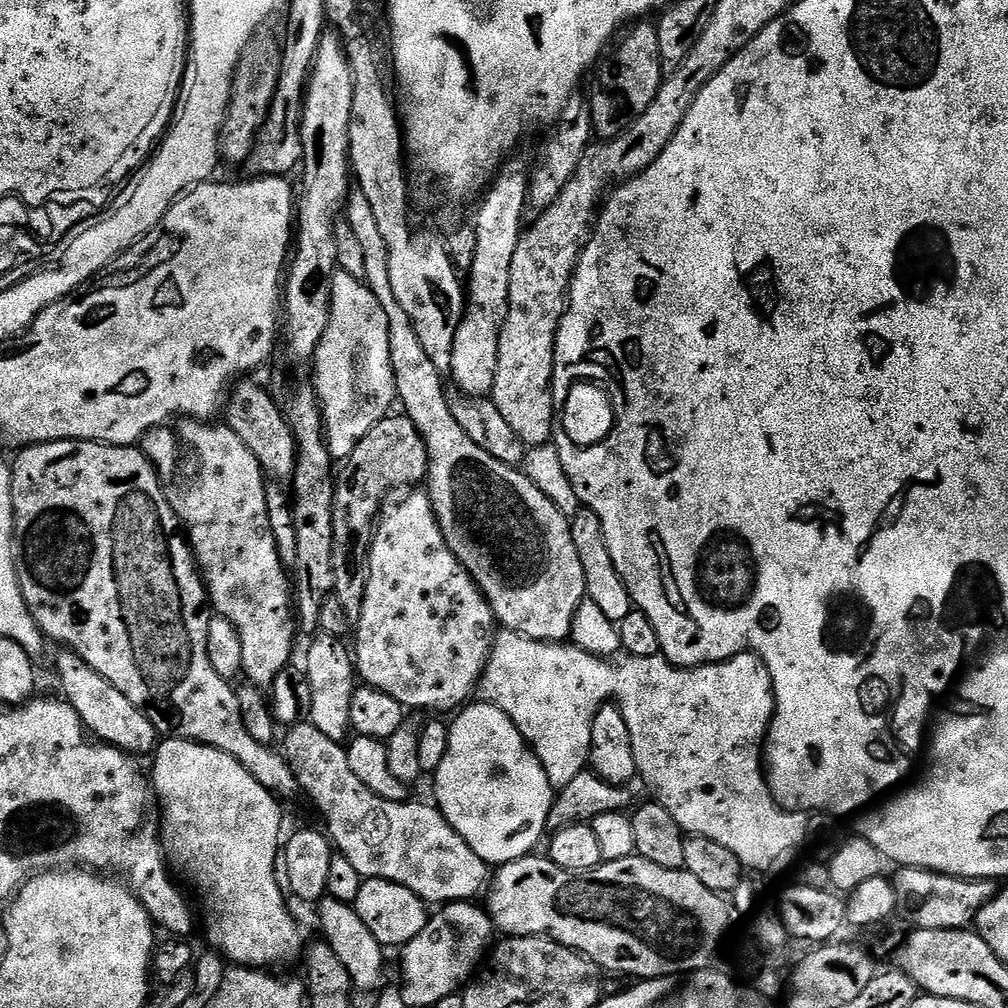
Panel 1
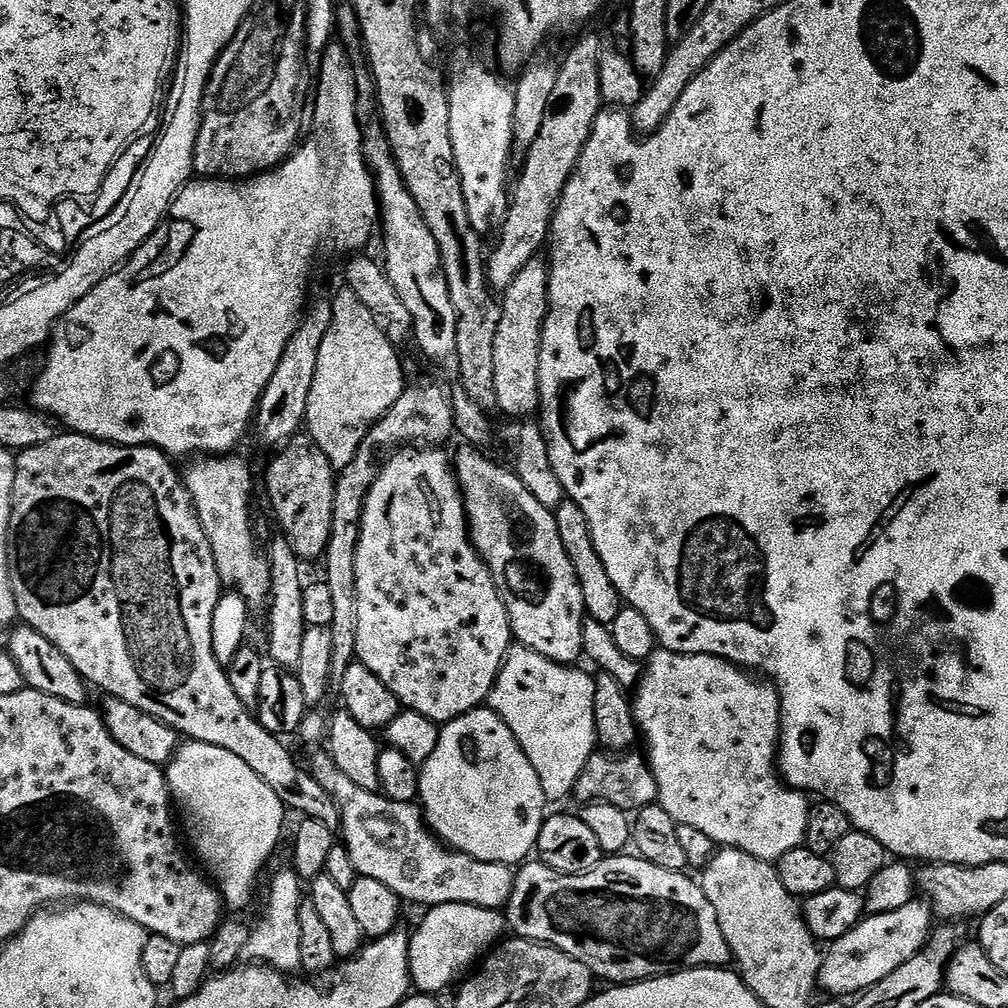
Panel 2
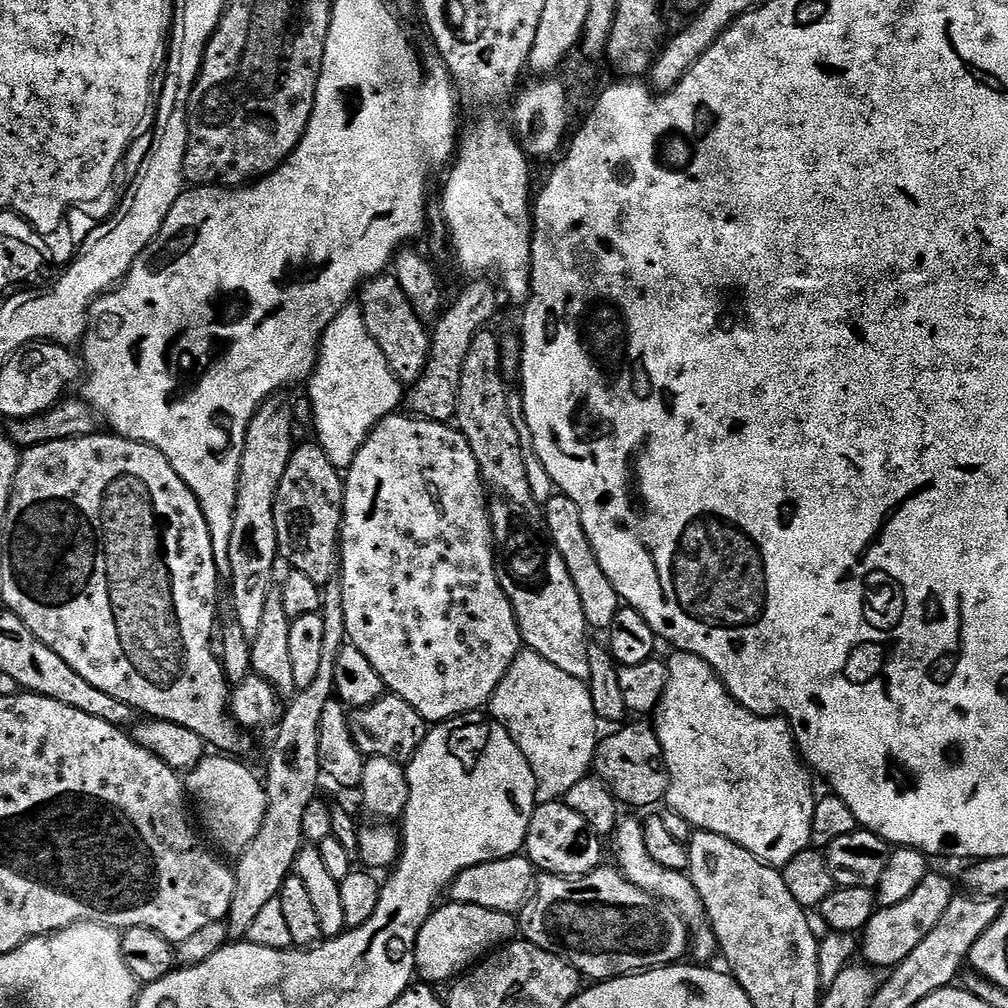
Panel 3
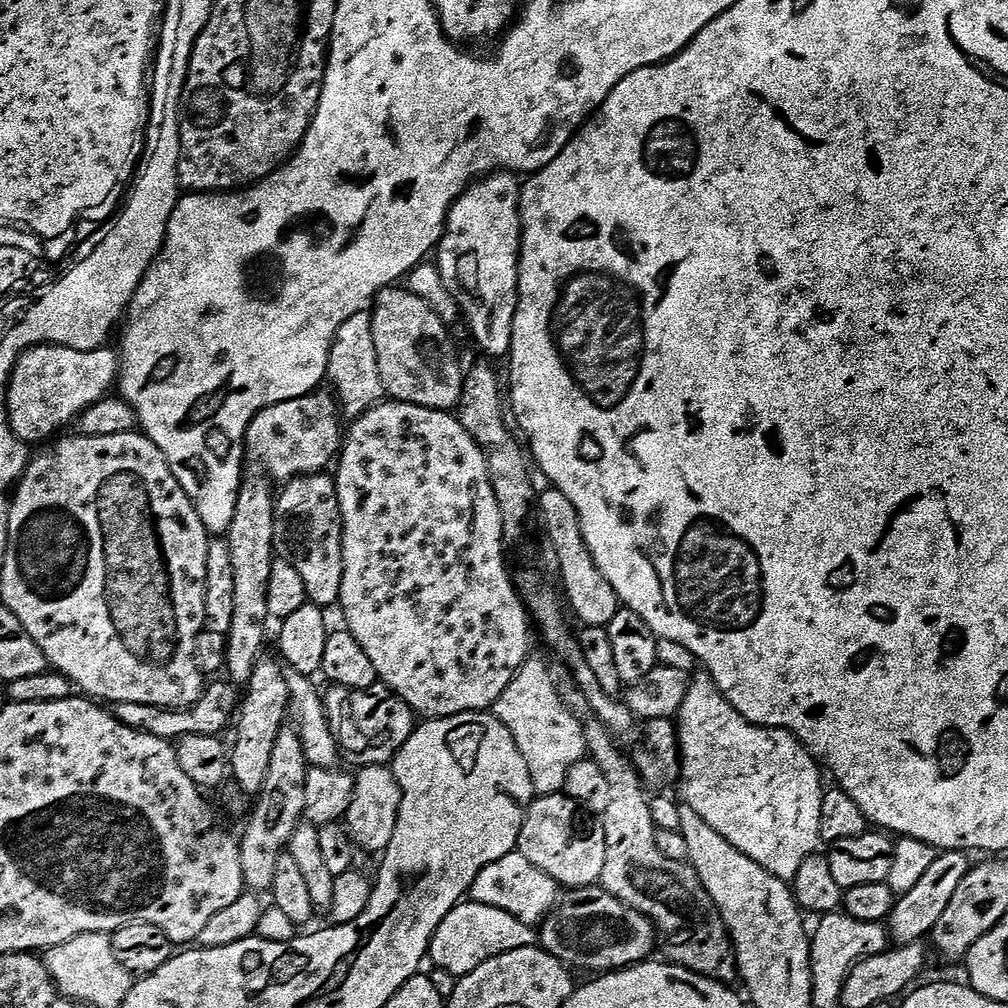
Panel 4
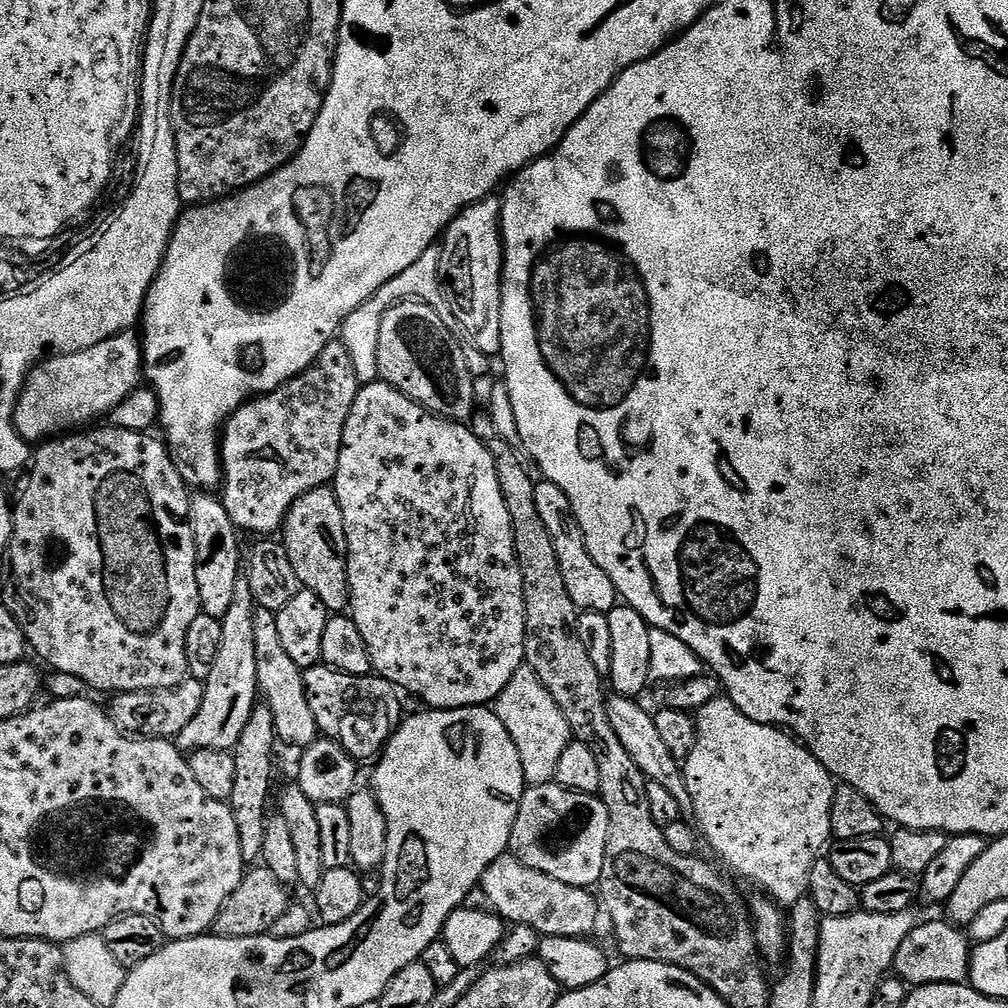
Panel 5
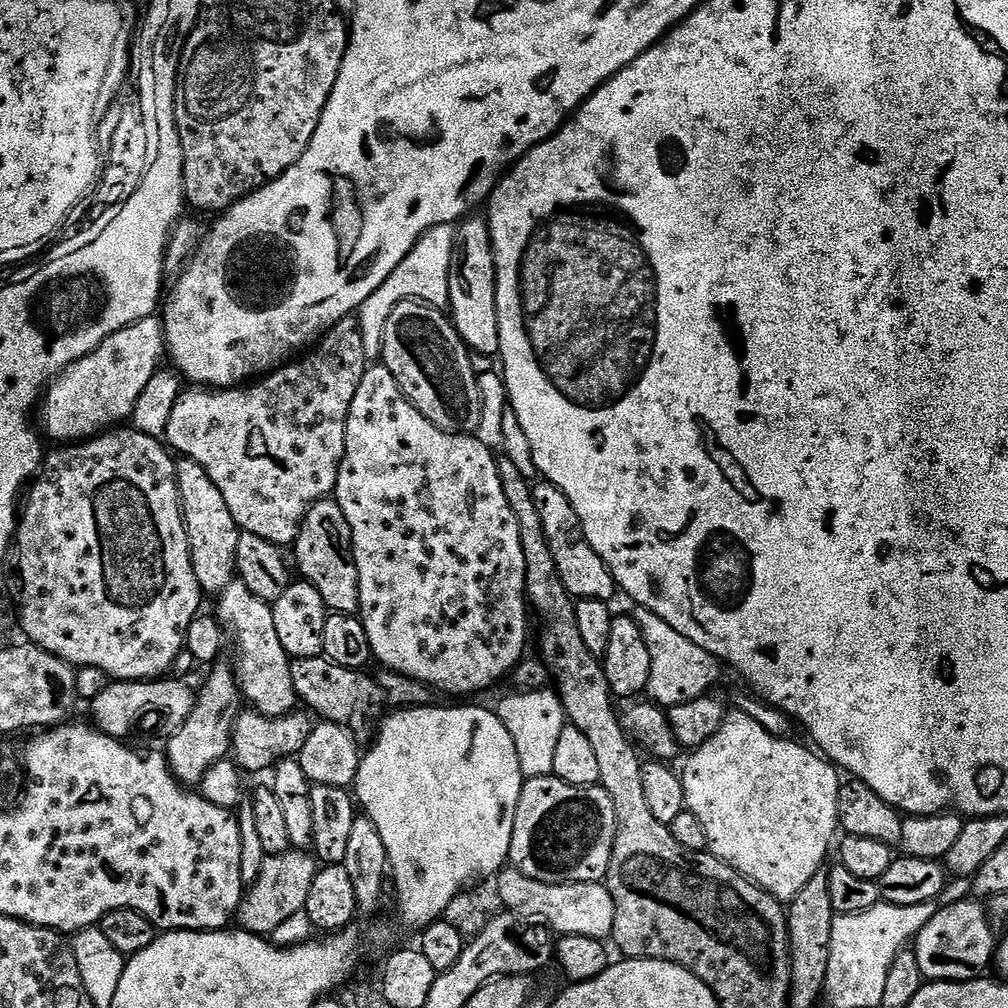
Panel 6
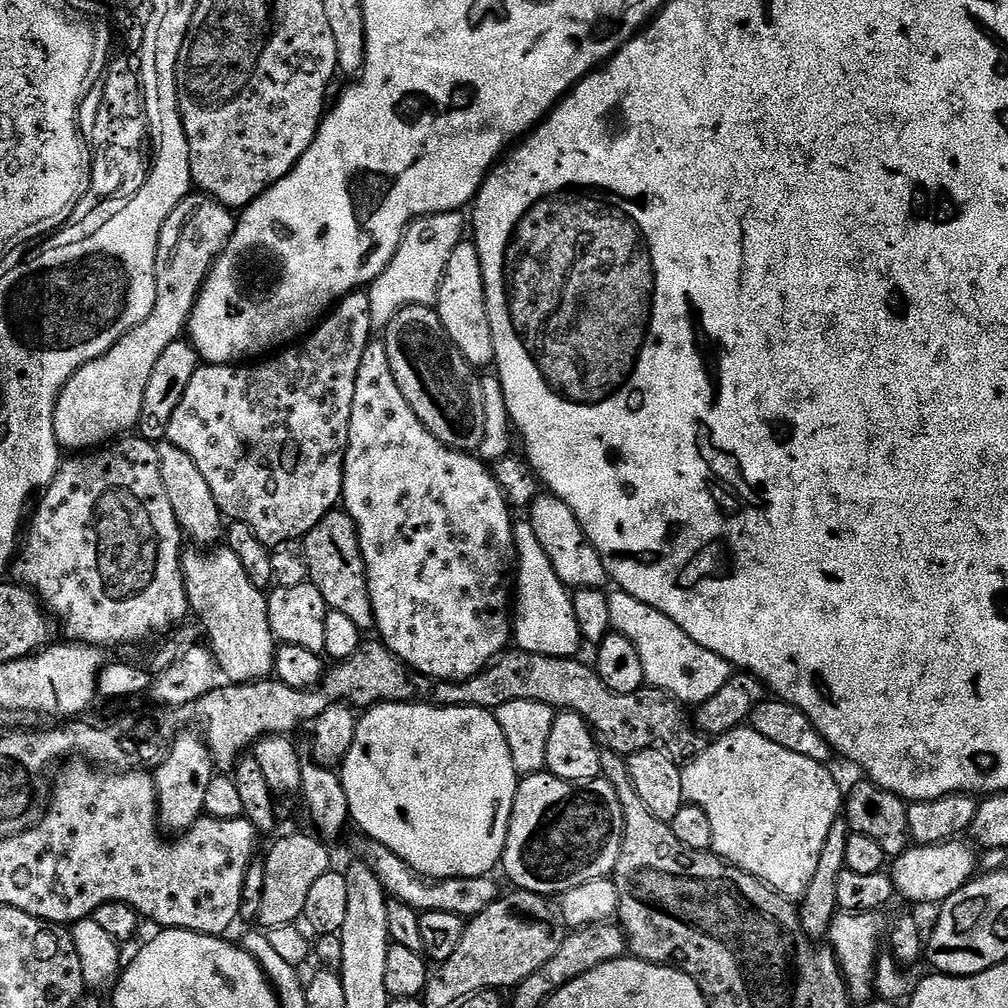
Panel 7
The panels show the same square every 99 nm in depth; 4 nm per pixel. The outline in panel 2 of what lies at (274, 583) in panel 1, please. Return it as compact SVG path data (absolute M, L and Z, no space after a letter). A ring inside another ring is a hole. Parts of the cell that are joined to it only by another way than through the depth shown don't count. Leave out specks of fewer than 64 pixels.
M208 454L191 461L182 479L192 505L196 507L202 530L210 542L221 585L240 592L249 609L263 609L271 594L271 570L263 551L256 552L252 533L252 472L237 454Z

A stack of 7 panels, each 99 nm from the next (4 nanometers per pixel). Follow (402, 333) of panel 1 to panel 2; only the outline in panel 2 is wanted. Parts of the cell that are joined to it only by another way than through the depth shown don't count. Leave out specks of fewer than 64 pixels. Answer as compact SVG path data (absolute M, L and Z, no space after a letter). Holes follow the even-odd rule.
M460 446L454 452L454 479L457 489L460 493L460 499L464 502L464 513L468 515L468 534L472 537L472 544L476 547L476 552L484 559L486 566L492 572L494 582L500 591L502 602L508 611L510 618L510 626L512 627L512 635L517 645L534 650L538 654L542 654L546 658L550 658L559 664L567 664L569 666L577 663L576 659L584 656L583 646L583 626L586 619L584 603L582 602L582 586L578 586L578 574L574 574L574 566L570 562L570 558L566 554L566 546L562 546L562 537L558 535L558 522L556 521L555 511L546 506L542 506L542 502L538 502L538 498L534 498L534 494L530 494L530 490L526 486L522 486L522 482L517 478L515 471L511 467L503 468L500 464L495 464L492 460L487 460L483 456L483 451L477 450L472 446Z

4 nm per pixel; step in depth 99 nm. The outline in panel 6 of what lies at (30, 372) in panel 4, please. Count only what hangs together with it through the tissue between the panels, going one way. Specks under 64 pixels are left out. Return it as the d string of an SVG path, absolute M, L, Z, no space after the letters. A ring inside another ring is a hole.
M150 315L129 328L110 334L110 338L102 341L90 354L66 366L64 371L56 375L56 379L48 385L42 396L44 428L48 431L49 438L56 440L52 442L83 442L123 425L132 415L134 402L138 402L138 394L146 390L150 378L154 378L161 367L160 356L162 360L165 352L163 323L155 315Z

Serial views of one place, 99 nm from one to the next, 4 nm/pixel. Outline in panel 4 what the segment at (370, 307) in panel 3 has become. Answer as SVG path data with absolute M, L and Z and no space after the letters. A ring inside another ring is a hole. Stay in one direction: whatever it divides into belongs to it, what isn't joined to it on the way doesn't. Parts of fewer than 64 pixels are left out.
M393 286L382 289L374 297L370 313L378 372L385 393L391 399L407 404L438 408L440 411L453 409L463 392L464 368L448 340L448 326L434 307L407 287Z

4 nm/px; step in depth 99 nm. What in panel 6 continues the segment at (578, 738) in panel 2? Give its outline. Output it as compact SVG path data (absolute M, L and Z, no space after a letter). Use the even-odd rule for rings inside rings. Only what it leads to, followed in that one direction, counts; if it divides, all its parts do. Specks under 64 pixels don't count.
M545 686L537 692L513 691L513 696L508 696L500 705L495 705L496 717L510 730L510 738L514 738L514 750L518 750L518 766L522 766L525 778L533 776L551 776L554 770L554 749L558 744L558 737L566 727L564 707L559 696L551 687Z

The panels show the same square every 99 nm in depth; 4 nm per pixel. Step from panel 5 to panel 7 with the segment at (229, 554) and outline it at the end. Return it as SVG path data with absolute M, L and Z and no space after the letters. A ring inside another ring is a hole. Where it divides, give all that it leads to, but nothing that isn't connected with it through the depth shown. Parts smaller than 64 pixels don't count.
M167 440L157 445L157 452L167 498L174 508L175 518L179 522L183 535L187 539L189 537L194 540L198 544L196 546L200 548L203 548L202 546L212 548L219 545L226 532L226 522L214 500L213 491L207 485L206 478L202 477L202 472L194 465L193 459L188 454Z

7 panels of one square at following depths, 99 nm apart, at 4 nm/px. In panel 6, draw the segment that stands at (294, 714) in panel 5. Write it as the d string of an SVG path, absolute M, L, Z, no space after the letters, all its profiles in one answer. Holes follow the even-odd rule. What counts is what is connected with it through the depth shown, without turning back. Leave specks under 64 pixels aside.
M239 578L226 586L215 602L217 604L214 612L220 624L232 627L232 632L236 635L234 671L243 699L247 703L249 700L252 703L249 705L264 716L285 716L287 712L293 711L298 701L292 685L292 665L274 630L272 604L250 594L250 590L246 590Z

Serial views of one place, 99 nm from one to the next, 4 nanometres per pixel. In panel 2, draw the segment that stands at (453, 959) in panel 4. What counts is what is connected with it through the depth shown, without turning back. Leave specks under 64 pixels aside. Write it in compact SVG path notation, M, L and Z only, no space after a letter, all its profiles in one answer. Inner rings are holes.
M443 904L428 908L425 913L424 921L417 926L416 933L411 933L408 942L410 980L420 994L435 994L451 989L506 932L505 917L494 908Z

